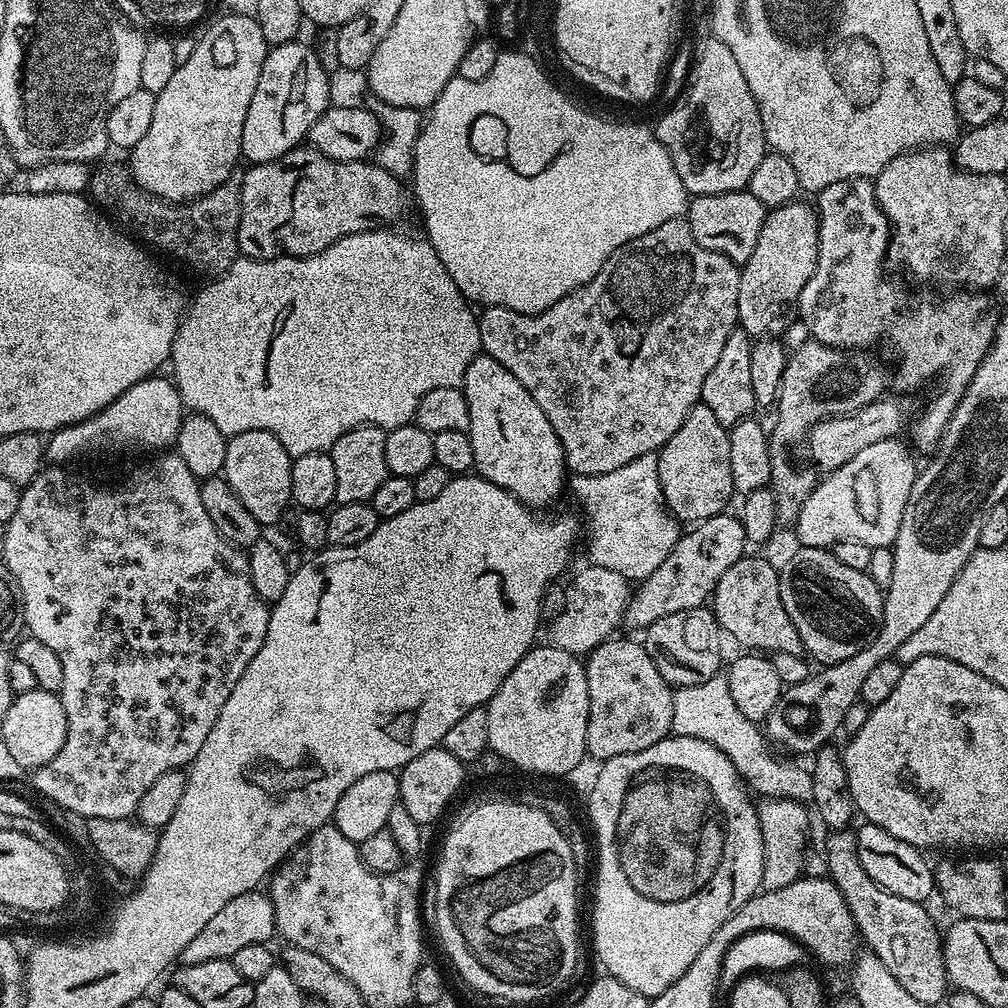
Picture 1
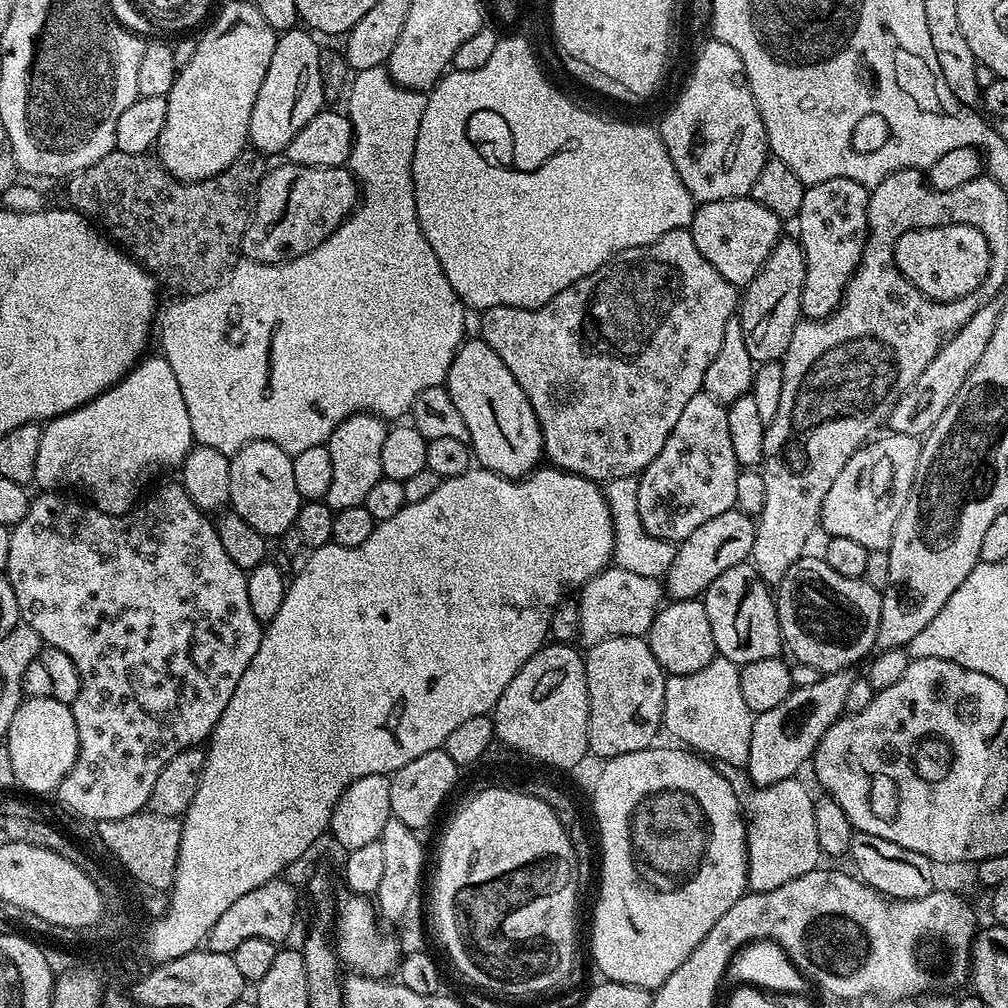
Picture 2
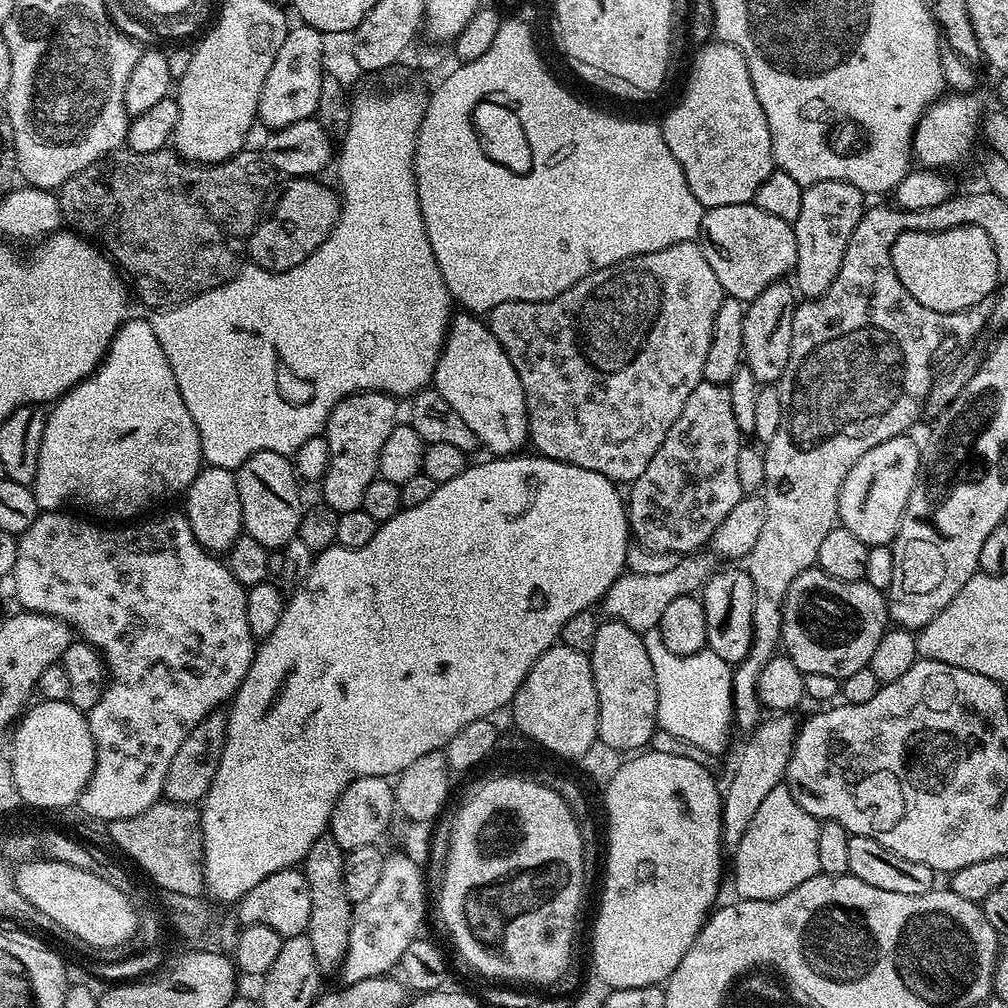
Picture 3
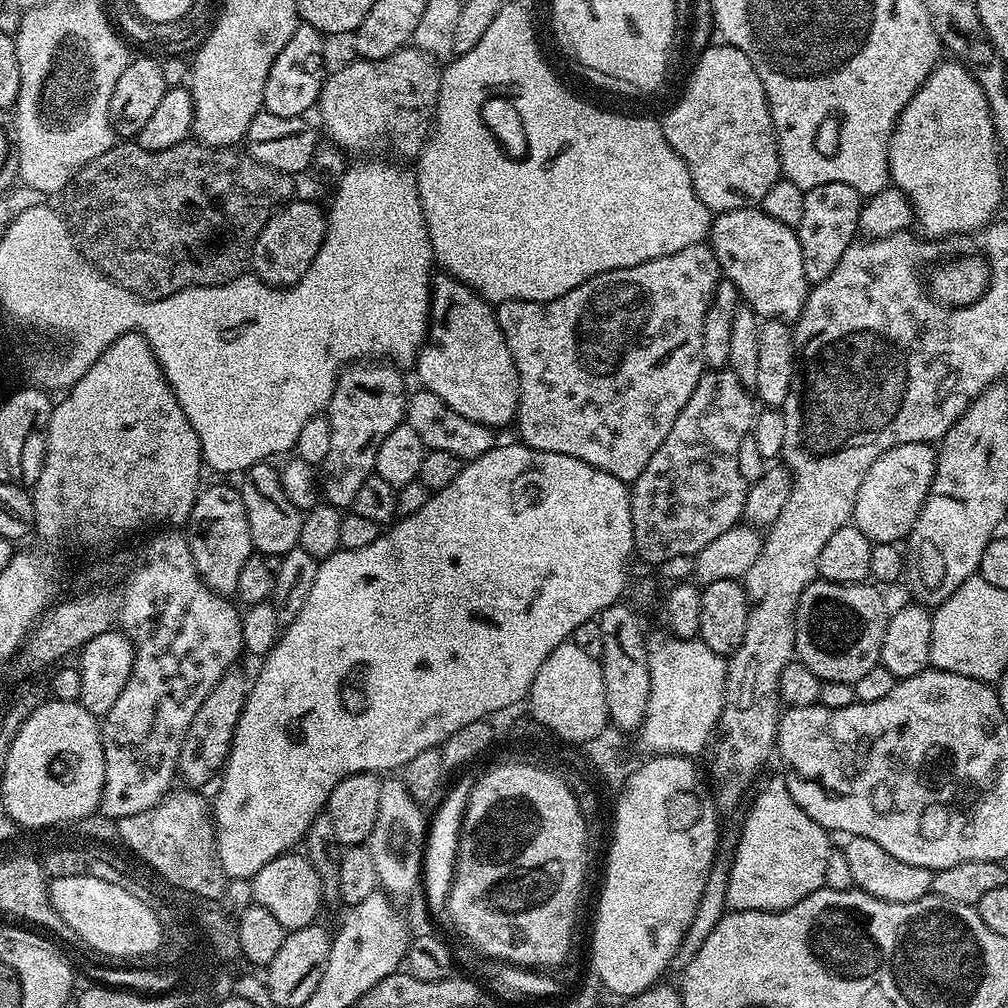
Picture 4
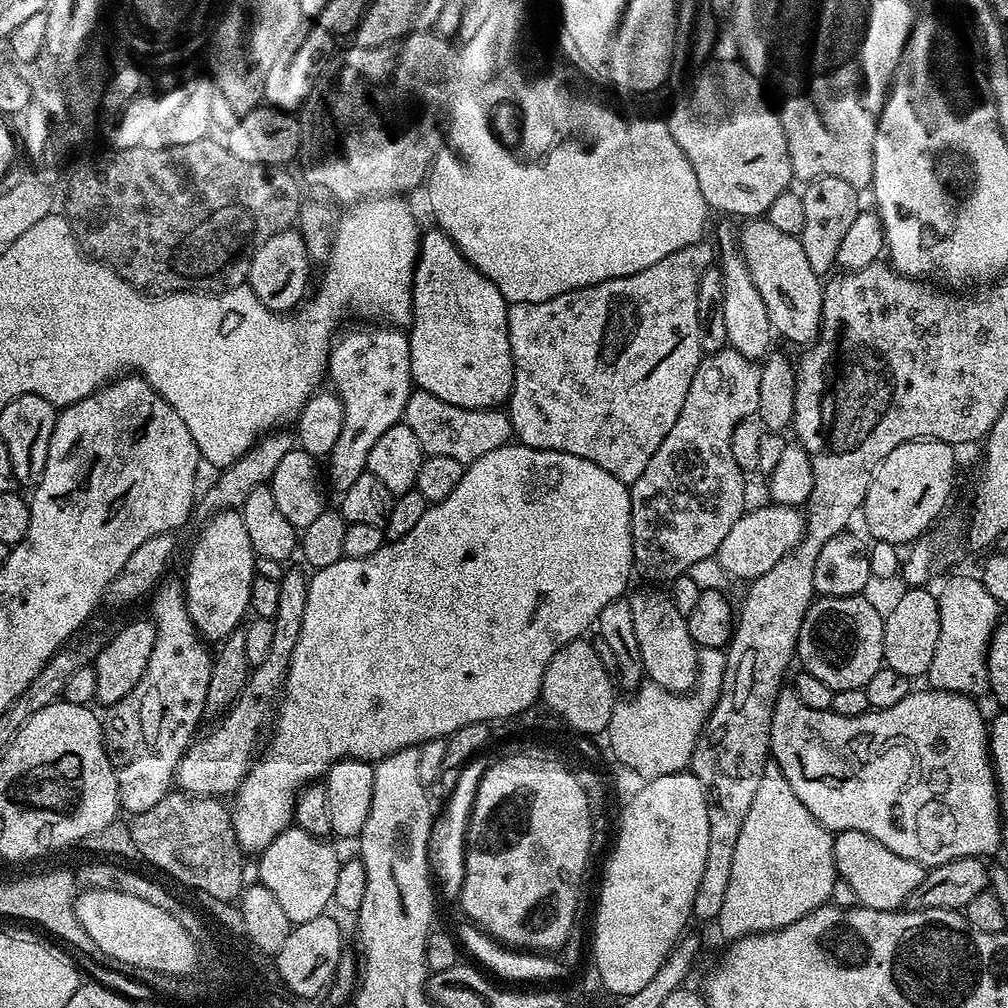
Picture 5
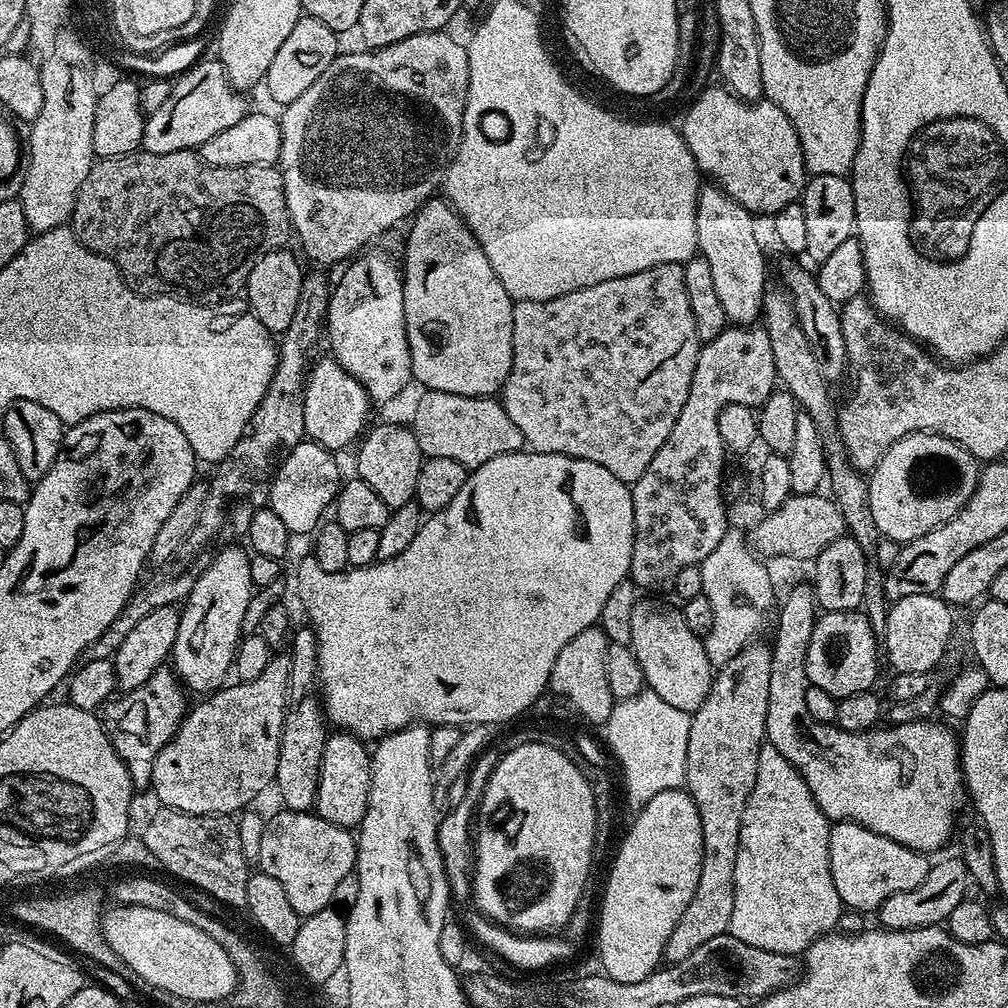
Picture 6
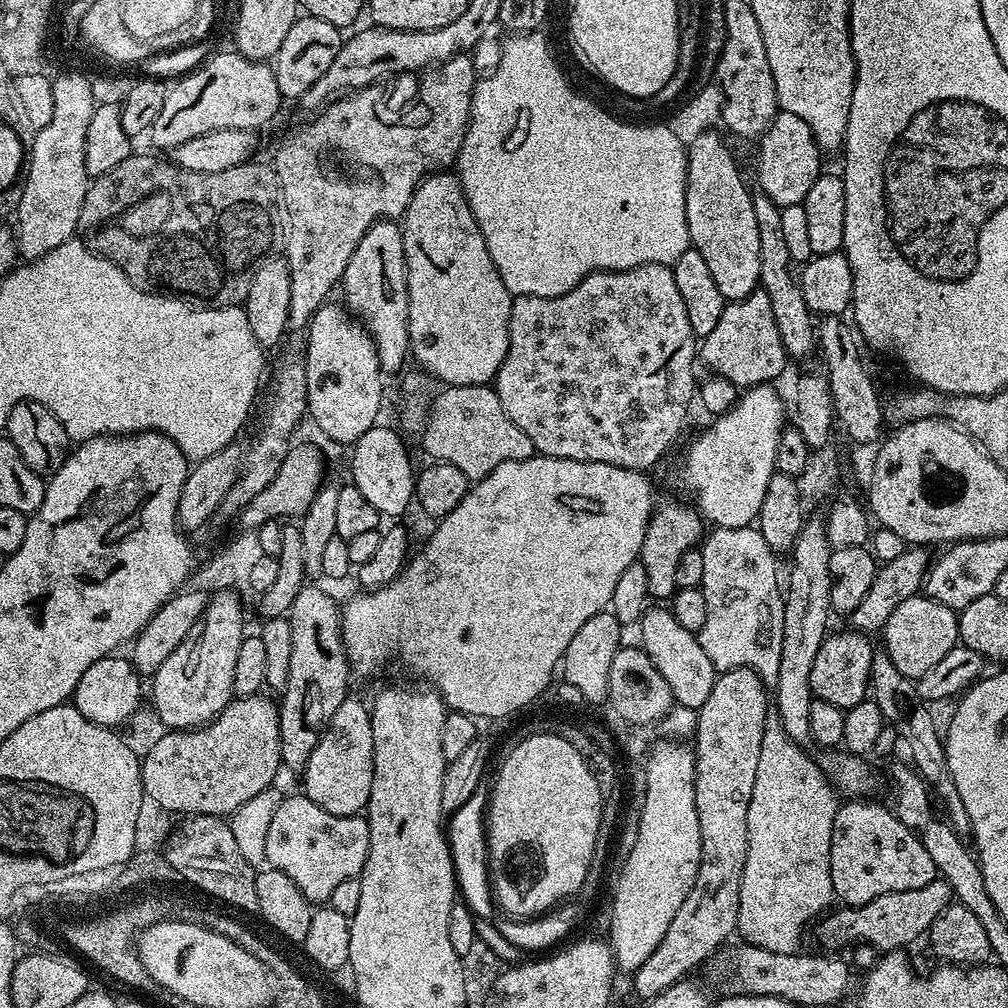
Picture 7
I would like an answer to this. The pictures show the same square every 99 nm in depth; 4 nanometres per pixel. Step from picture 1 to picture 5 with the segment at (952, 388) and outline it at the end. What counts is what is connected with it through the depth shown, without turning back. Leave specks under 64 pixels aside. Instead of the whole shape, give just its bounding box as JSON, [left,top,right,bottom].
[798,178,862,278]

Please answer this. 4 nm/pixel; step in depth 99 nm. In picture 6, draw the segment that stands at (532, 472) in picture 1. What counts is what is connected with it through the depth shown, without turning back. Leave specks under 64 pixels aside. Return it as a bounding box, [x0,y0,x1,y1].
[404,202,514,397]

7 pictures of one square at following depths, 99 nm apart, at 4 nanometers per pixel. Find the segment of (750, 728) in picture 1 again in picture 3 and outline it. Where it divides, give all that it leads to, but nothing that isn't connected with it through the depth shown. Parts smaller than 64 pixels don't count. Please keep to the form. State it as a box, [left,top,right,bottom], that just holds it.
[643,628,734,752]

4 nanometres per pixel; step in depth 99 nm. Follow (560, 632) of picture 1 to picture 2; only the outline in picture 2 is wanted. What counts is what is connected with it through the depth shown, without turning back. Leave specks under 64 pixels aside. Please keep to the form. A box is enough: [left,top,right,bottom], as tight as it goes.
[579,566,665,646]

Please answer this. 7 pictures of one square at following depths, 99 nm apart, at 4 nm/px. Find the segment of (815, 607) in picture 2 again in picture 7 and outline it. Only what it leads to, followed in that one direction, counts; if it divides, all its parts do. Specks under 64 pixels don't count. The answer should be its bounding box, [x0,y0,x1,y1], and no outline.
[808,630,873,710]

